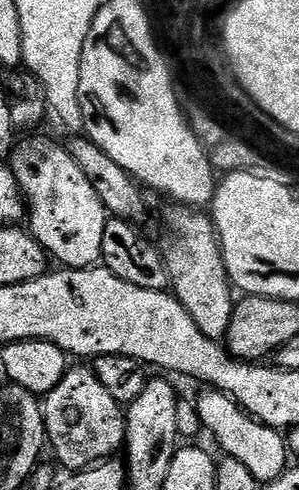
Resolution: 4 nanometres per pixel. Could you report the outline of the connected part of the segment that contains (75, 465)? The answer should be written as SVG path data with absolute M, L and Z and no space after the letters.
M82 365L86 367L71 366L64 373L64 377L60 381L60 385L56 385L56 389L52 389L44 397L44 414L46 416L46 438L48 440L49 450L54 450L54 455L58 458L57 466L59 468L67 467L67 472L77 473L86 470L88 467L95 466L111 457L117 456L123 450L126 441L126 412L123 404L116 401L116 397L112 397L112 393L108 393L108 389L104 389L104 385L100 385L100 381L96 377L93 366Z

